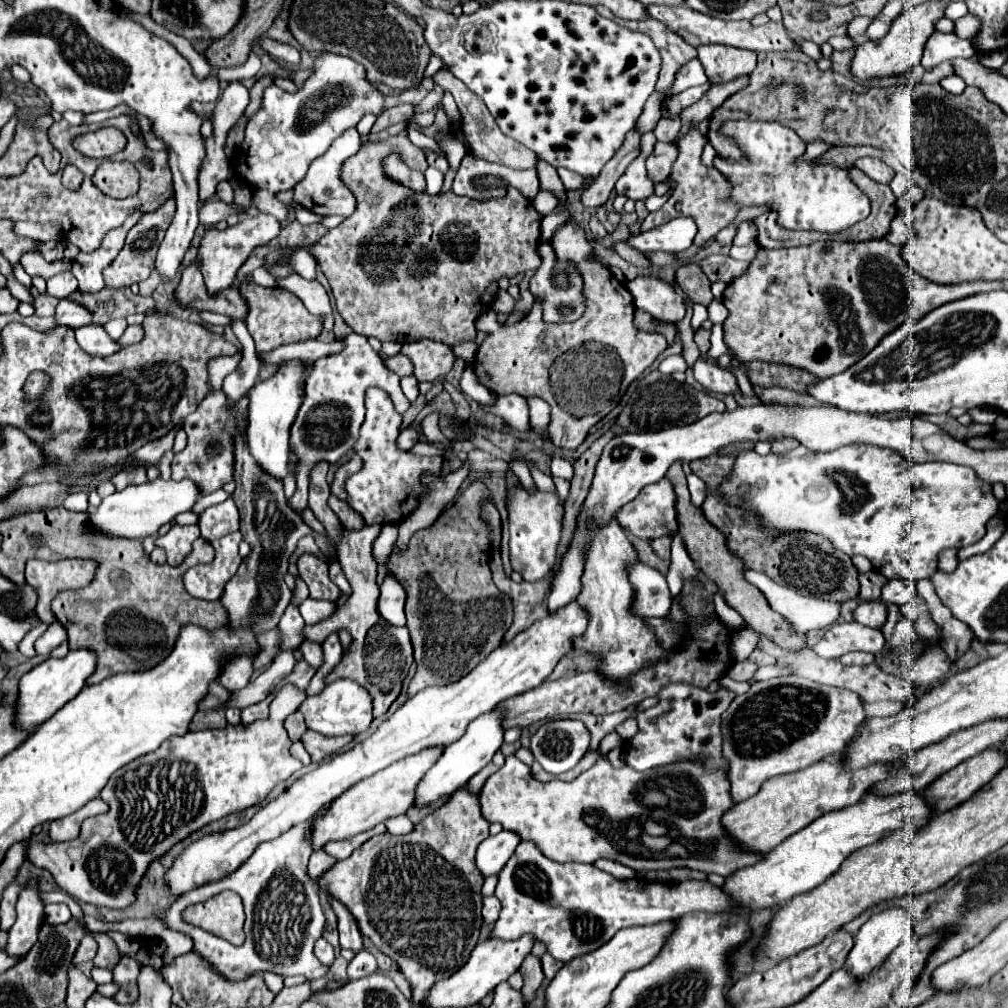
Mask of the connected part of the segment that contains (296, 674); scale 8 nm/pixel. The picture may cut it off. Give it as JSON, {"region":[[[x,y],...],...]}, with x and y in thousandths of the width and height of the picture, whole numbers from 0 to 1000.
{"region":[[[297,656],[297,658],[295,658],[295,664],[291,664],[291,668],[277,678],[277,682],[281,682],[283,678],[289,677],[293,678],[295,682],[303,684],[303,682],[307,680],[309,672],[313,670],[313,666],[314,666],[314,664],[309,662],[305,656]]]}

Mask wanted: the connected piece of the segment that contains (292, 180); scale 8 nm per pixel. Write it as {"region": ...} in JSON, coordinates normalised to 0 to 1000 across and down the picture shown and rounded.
{"region":[[[326,51],[318,53],[313,59],[313,66],[311,66],[309,76],[301,82],[301,86],[295,92],[285,92],[285,90],[269,84],[269,90],[263,90],[263,94],[261,94],[259,108],[245,122],[243,138],[241,138],[239,146],[231,154],[233,172],[249,186],[251,203],[255,205],[255,209],[271,213],[277,219],[283,217],[287,209],[273,193],[277,189],[291,188],[295,184],[295,180],[299,180],[303,176],[305,166],[309,164],[309,160],[313,156],[320,154],[326,148],[326,144],[338,132],[342,132],[344,128],[352,126],[362,112],[370,112],[372,116],[376,116],[382,110],[380,102],[382,102],[382,94],[366,82],[358,63],[354,63],[354,61],[346,59],[346,57],[338,57],[338,55],[326,53]]]}

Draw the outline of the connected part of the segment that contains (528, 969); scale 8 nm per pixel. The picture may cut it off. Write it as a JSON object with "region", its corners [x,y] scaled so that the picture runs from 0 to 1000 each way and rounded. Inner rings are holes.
{"region":[[[525,945],[525,947],[521,949],[521,953],[517,955],[515,965],[517,965],[519,971],[521,971],[521,977],[519,977],[517,985],[521,987],[521,993],[527,993],[531,981],[533,981],[533,979],[537,977],[537,973],[541,971],[541,969],[539,969],[539,963],[537,963],[537,957],[535,957],[535,951]]]}

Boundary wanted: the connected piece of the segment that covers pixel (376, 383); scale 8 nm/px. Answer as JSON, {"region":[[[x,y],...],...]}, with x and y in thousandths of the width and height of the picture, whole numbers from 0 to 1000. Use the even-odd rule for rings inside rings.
{"region":[[[348,330],[342,334],[342,348],[336,352],[326,352],[320,356],[314,356],[311,360],[311,366],[307,370],[305,380],[316,380],[316,386],[305,386],[303,396],[299,400],[299,406],[289,422],[289,436],[287,436],[287,449],[295,453],[295,461],[289,465],[295,477],[295,487],[287,495],[287,501],[293,507],[299,507],[305,503],[305,491],[307,491],[307,465],[311,461],[324,457],[326,461],[332,461],[340,451],[350,447],[350,441],[356,434],[356,426],[362,418],[362,402],[360,392],[364,384],[378,384],[386,388],[390,394],[390,400],[394,404],[394,410],[402,410],[406,406],[406,396],[396,384],[396,374],[386,368],[382,362],[378,362],[376,350],[366,342],[366,336],[362,332]]]}

